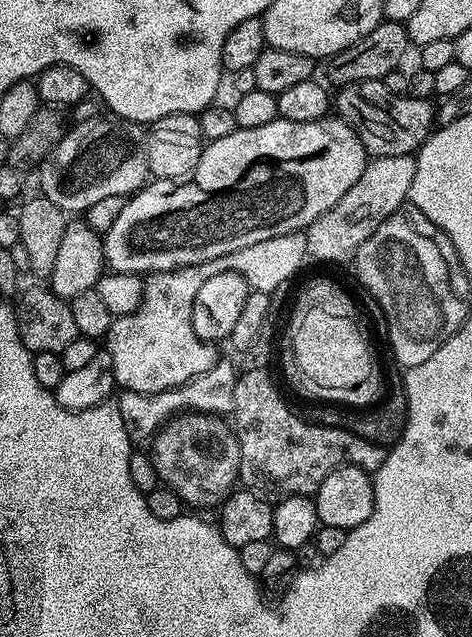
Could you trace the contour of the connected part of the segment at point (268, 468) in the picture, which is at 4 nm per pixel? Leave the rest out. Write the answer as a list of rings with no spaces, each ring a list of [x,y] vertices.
[[[266,369],[243,370],[238,375],[230,413],[239,441],[239,451],[246,465],[251,465],[263,478],[268,478],[284,495],[314,495],[321,480],[338,466],[356,466],[368,472],[381,468],[388,447],[378,446],[361,436],[336,426],[319,426],[306,417],[294,414],[279,395]]]

